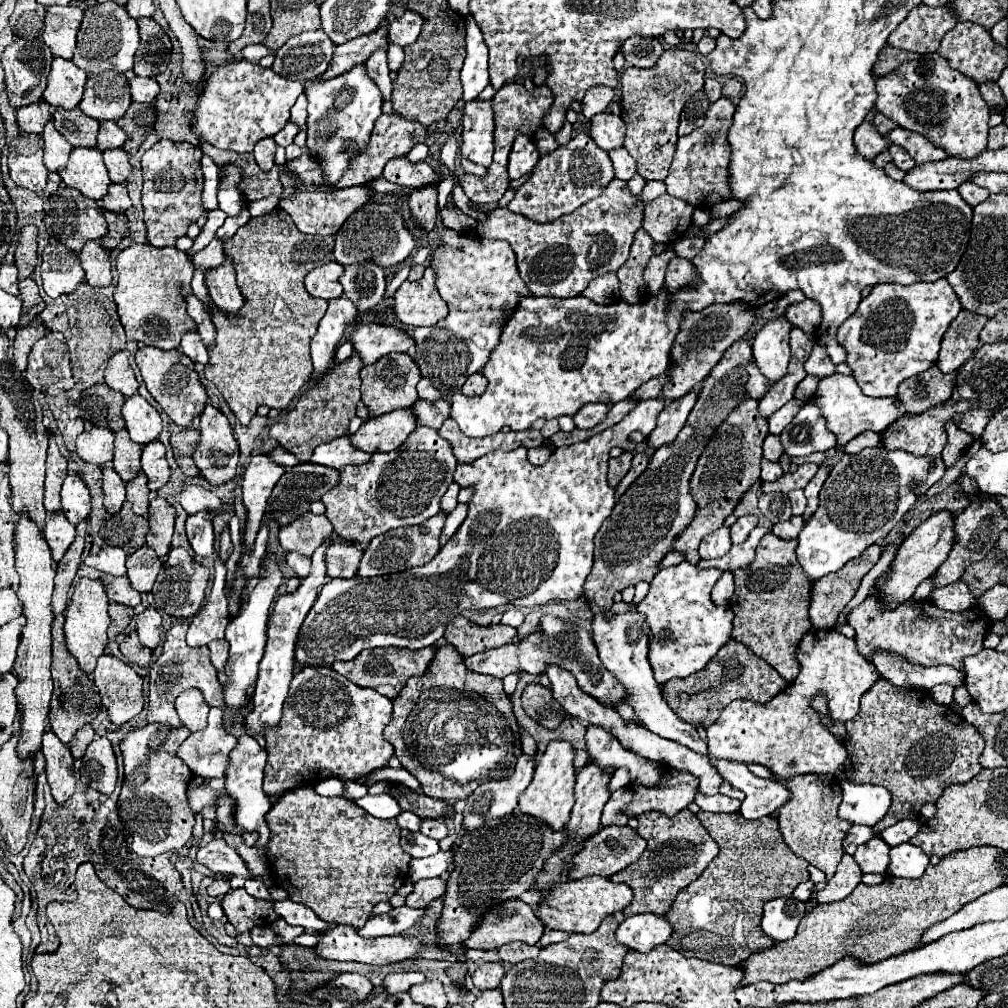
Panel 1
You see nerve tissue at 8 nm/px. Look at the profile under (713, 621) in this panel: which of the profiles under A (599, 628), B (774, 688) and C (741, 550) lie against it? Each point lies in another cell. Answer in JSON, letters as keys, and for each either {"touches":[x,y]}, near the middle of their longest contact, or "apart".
{"A":{"touches":[648,646]},"B":{"touches":[701,669]},"C":{"touches":[708,568]}}

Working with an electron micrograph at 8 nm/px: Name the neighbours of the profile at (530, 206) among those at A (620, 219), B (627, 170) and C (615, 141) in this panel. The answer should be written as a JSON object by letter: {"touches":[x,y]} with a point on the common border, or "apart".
{"A":{"touches":[563,215]},"B":{"touches":[611,164]},"C":{"touches":[596,143]}}

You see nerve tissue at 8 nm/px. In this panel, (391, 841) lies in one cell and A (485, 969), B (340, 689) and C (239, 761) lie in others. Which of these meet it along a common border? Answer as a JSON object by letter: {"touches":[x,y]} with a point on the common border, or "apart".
{"A":"apart","B":{"touches":[293,789]},"C":{"touches":[269,834]}}

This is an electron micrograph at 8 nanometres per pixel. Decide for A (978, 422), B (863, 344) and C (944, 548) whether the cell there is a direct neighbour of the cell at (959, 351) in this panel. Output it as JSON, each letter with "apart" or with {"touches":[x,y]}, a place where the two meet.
{"A":"apart","B":{"touches":[943,335]},"C":"apart"}

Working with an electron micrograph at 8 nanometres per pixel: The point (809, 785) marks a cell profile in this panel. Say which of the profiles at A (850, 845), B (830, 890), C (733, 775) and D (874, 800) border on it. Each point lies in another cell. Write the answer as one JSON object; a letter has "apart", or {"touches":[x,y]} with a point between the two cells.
{"A":{"touches":[844,838]},"B":{"touches":[836,866]},"C":{"touches":[788,800]},"D":{"touches":[840,803]}}

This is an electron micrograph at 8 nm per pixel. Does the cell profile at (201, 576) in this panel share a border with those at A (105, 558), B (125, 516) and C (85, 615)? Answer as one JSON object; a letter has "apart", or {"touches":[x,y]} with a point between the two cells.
{"A":"apart","B":"apart","C":"apart"}

